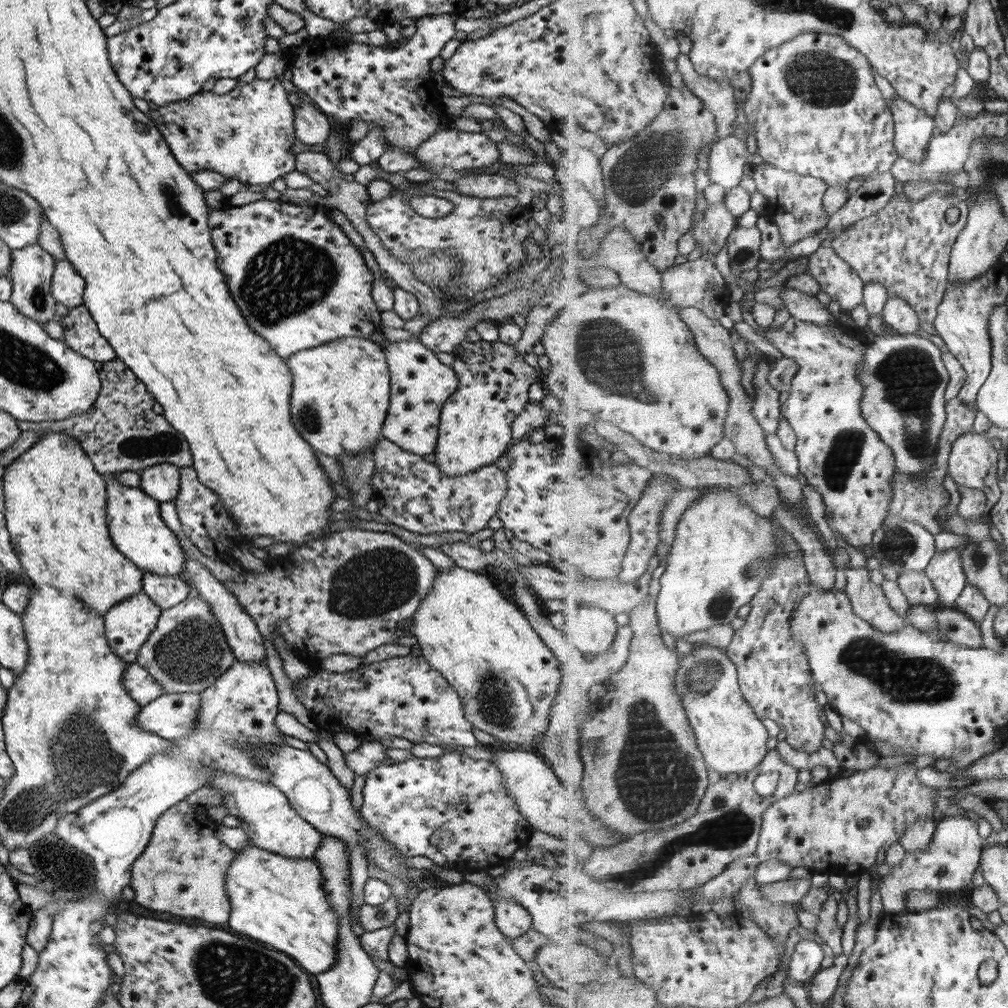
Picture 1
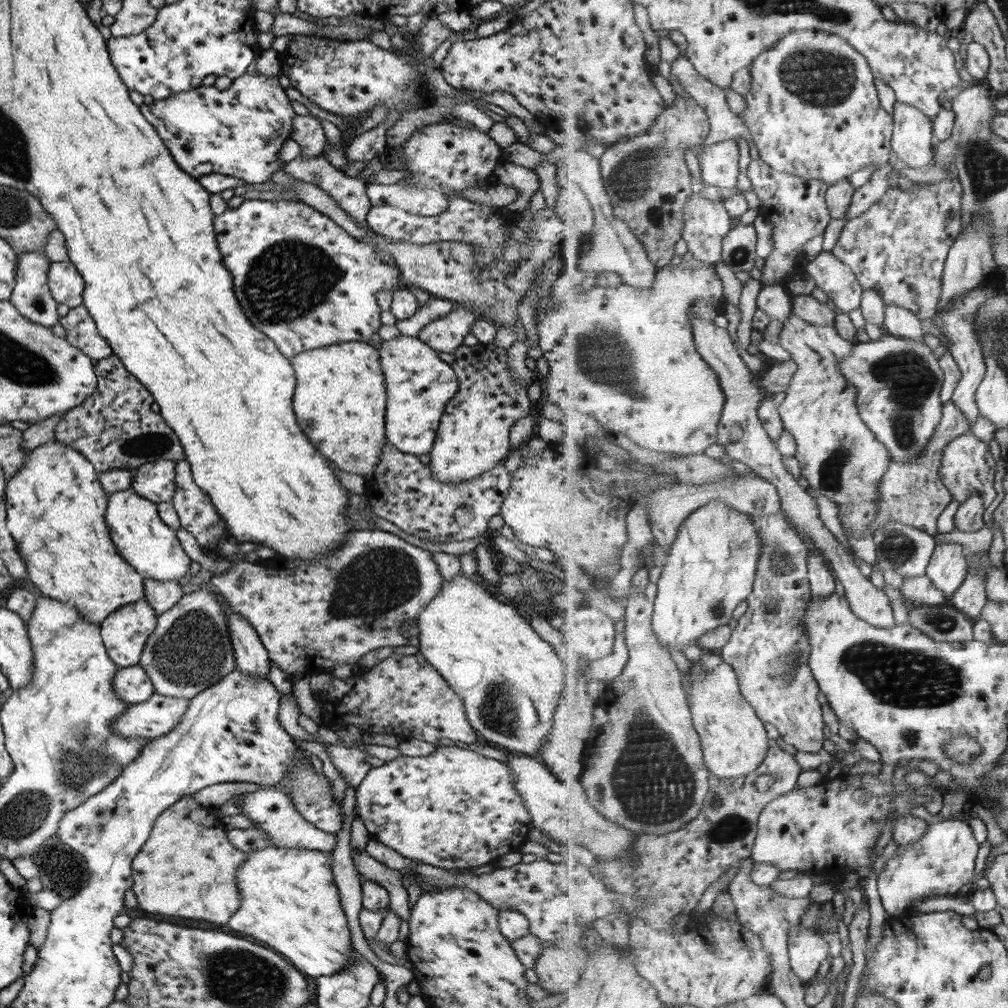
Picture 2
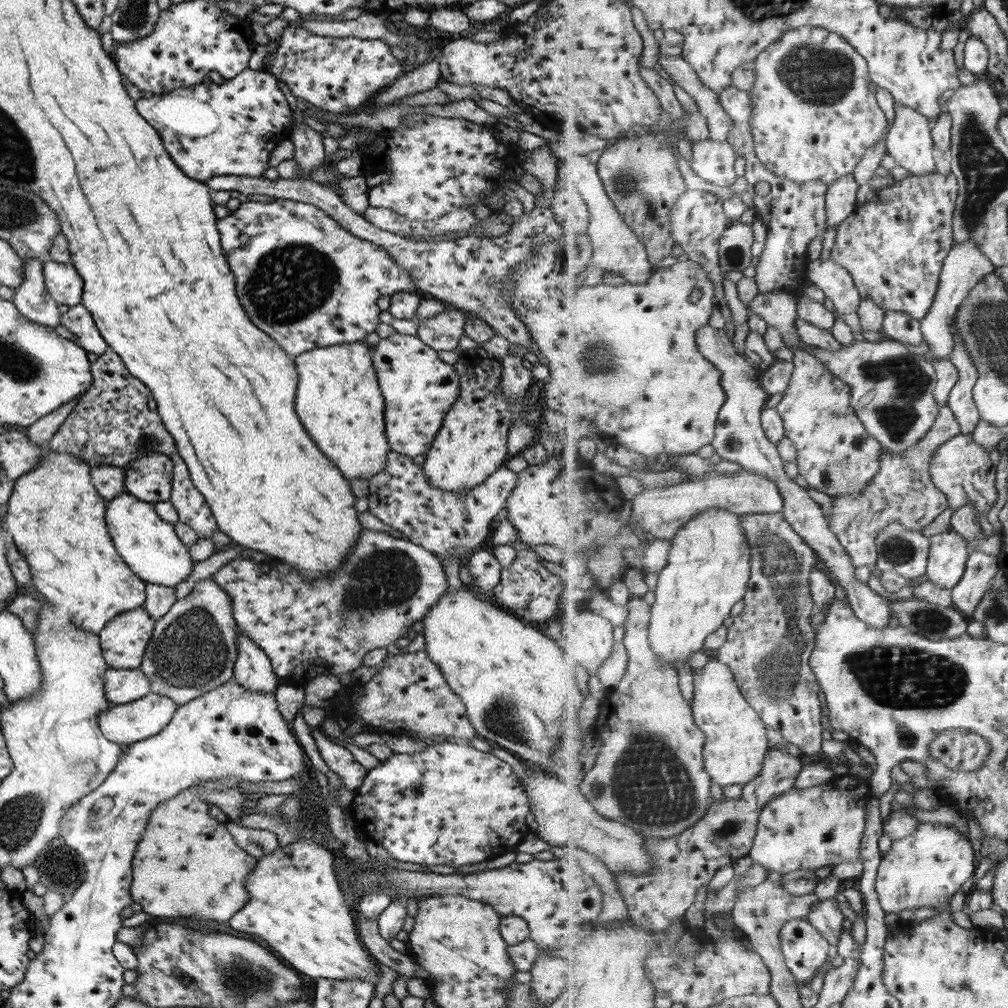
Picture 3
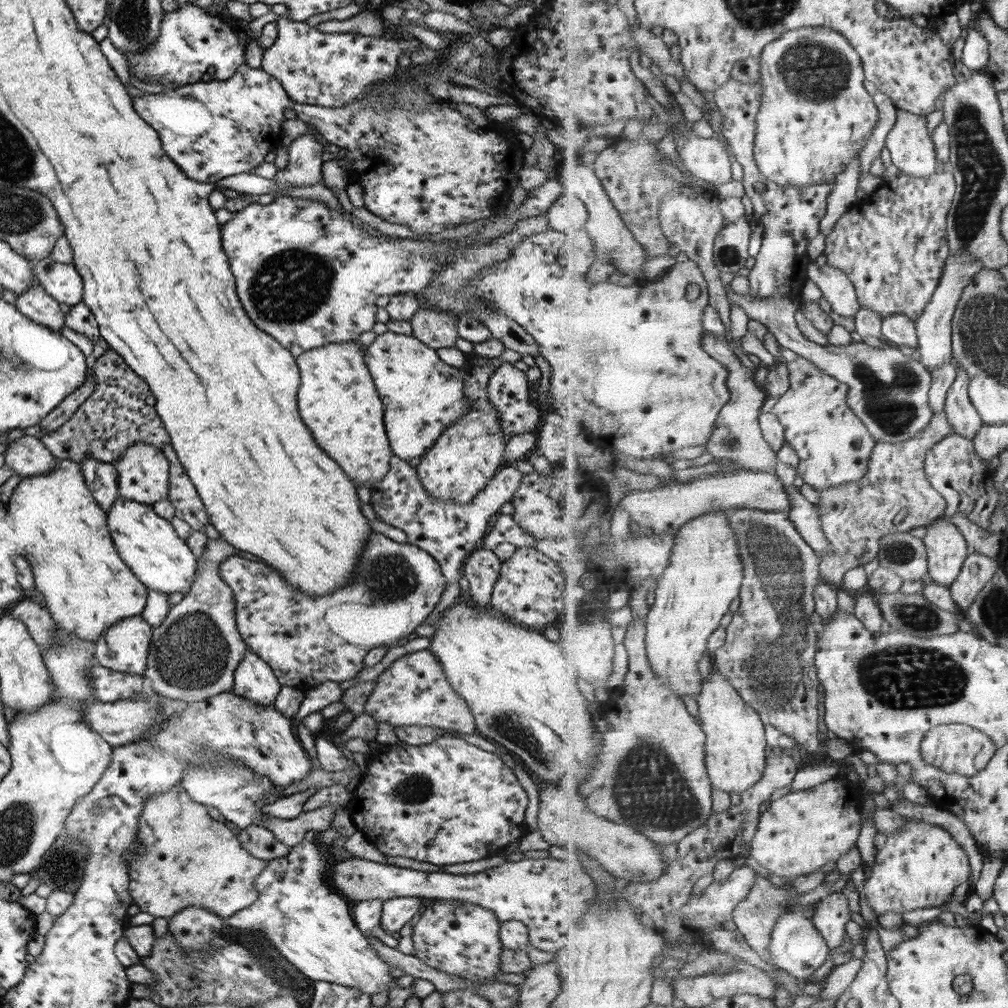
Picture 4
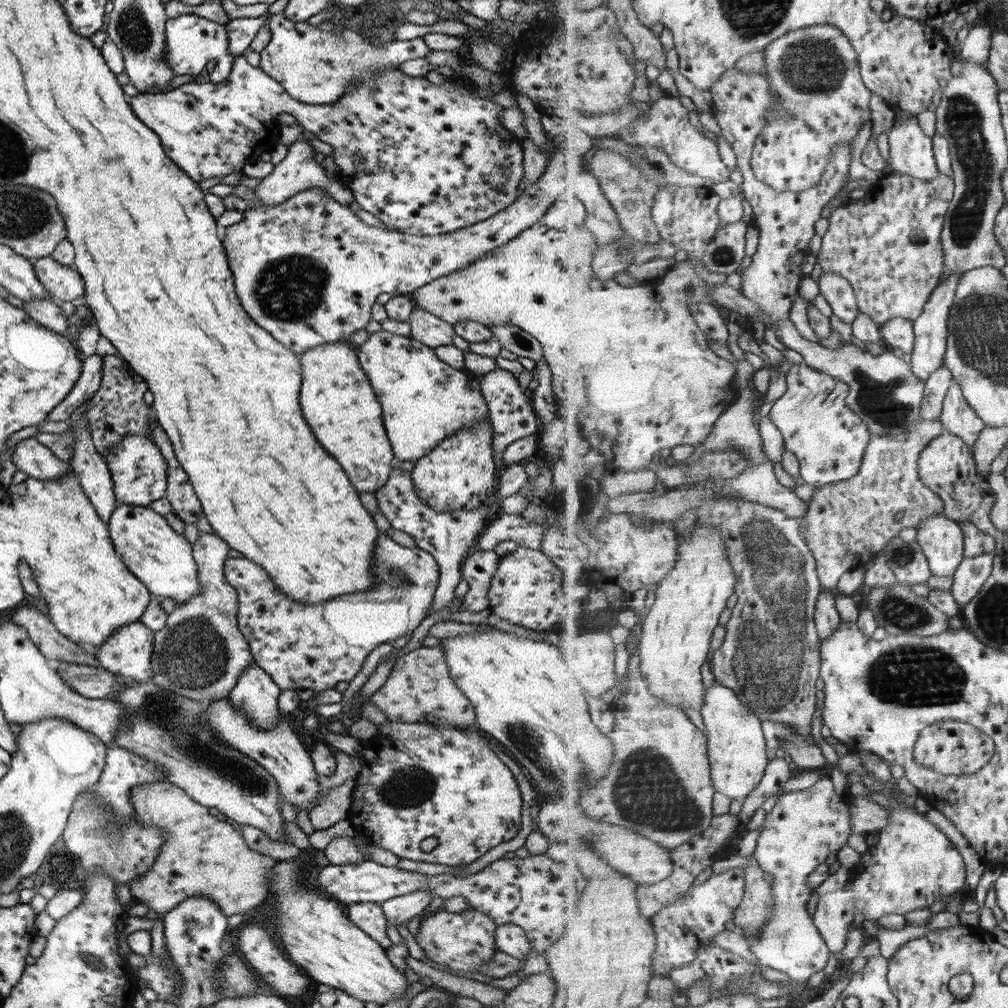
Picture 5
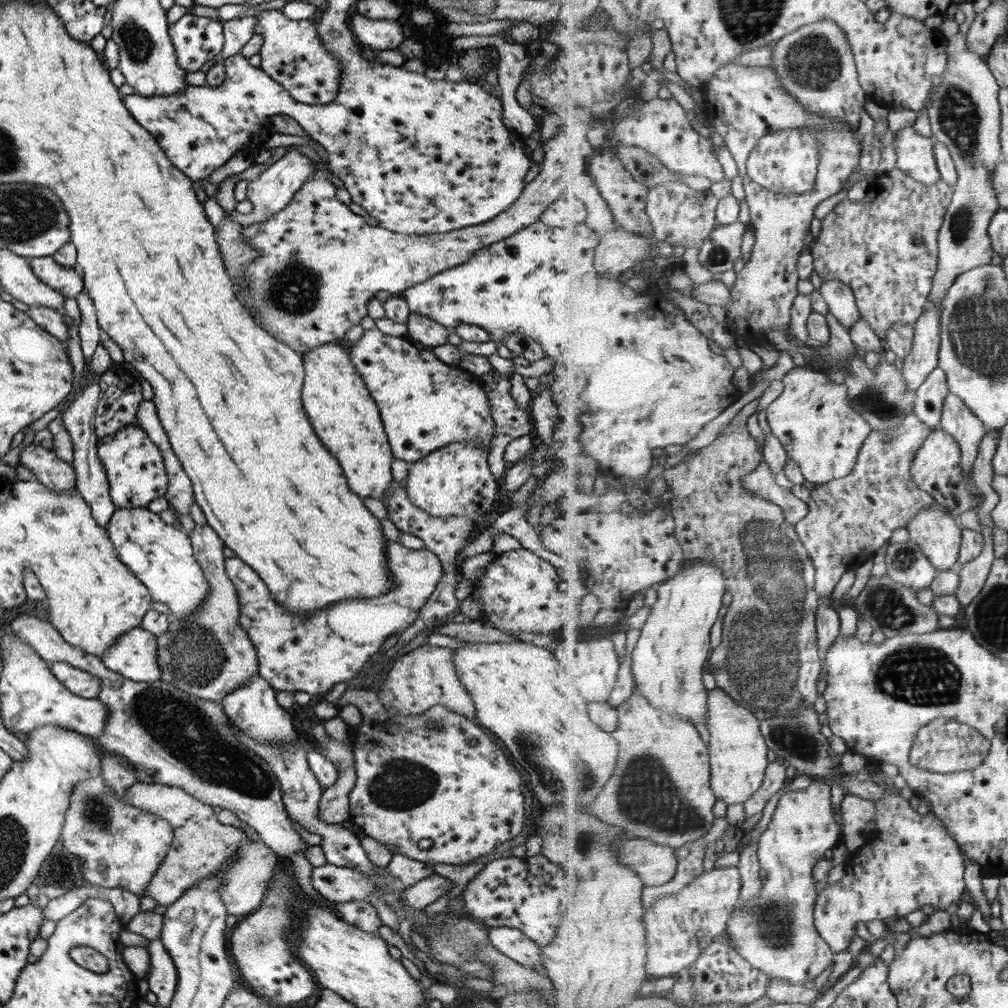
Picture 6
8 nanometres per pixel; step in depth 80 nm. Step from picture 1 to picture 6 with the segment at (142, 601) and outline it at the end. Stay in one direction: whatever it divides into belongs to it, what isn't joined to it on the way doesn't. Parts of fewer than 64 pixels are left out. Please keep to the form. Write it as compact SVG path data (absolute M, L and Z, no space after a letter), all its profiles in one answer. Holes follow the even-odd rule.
M136 626L119 635L99 659L107 670L116 672L127 680L152 683L159 679L160 675L156 661L156 648L156 636Z

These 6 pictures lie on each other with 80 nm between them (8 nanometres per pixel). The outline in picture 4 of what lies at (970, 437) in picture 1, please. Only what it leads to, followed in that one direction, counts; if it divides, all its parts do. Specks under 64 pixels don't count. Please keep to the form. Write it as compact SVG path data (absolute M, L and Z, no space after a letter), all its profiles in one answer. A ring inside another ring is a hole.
M951 433L928 452L924 470L931 485L948 501L948 509L944 514L946 518L967 513L979 526L991 528L993 510L1000 502L1000 495L993 483L995 470L989 461L981 458L972 439Z

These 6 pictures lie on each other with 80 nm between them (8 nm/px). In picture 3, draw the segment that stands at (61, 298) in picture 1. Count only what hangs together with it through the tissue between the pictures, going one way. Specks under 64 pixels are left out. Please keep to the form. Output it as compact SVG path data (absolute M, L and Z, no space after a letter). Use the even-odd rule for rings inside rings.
M42 259L42 273L45 290L57 304L65 304L65 306L72 307L80 303L83 281L70 261L60 263Z

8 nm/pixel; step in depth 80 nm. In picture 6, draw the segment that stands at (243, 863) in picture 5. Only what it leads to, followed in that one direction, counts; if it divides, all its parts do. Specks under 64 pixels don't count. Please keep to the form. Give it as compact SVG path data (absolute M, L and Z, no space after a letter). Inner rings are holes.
M135 782L125 791L123 801L145 813L162 818L174 832L174 841L151 876L149 886L145 888L142 896L149 896L159 906L168 907L201 878L217 875L225 860L235 859L222 872L219 886L219 896L226 914L240 918L258 908L269 877L274 873L273 868L277 866L278 856L269 848L259 841L245 840L244 833L235 826L220 824L208 804L195 800L177 787Z

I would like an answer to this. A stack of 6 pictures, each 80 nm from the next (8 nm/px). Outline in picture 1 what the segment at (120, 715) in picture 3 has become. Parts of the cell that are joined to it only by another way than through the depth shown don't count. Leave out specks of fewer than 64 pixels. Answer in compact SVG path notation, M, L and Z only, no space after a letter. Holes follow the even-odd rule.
M163 693L140 707L136 725L165 740L175 740L192 731L199 707L198 693Z

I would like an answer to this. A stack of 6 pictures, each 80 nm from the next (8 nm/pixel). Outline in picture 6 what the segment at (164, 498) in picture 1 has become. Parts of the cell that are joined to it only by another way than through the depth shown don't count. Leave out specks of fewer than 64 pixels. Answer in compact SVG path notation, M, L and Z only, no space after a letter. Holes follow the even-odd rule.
M126 424L117 432L101 437L96 444L96 453L105 470L109 496L115 508L145 508L150 500L164 496L167 478L162 456L139 426Z

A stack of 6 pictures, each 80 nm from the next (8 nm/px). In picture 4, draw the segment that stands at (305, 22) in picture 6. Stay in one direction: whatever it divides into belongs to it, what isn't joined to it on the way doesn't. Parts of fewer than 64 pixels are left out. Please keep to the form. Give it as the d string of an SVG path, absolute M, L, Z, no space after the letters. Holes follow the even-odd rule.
M279 17L275 22L275 42L263 51L259 68L278 80L291 100L323 108L347 104L376 83L401 73L397 57L401 52L416 53L419 45L415 38L397 42L386 36L361 36L349 32L325 34L305 21L285 17Z

